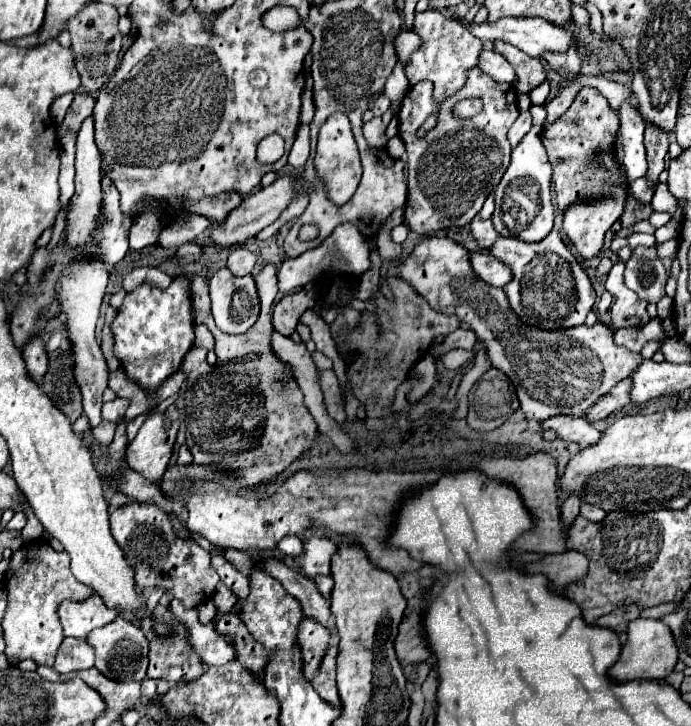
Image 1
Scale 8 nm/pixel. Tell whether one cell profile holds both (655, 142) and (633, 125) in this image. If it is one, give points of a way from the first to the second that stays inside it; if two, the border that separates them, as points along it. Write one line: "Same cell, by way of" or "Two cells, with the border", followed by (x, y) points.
Two cells, with the border (644, 177), (646, 171), (648, 170), (647, 151), (643, 142), (645, 124)

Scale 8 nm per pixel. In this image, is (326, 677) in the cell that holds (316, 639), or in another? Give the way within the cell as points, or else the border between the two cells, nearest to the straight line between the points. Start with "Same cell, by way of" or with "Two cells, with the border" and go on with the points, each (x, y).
Two cells, with the border (311, 682), (320, 668), (320, 663), (324, 658), (326, 649), (333, 642)

